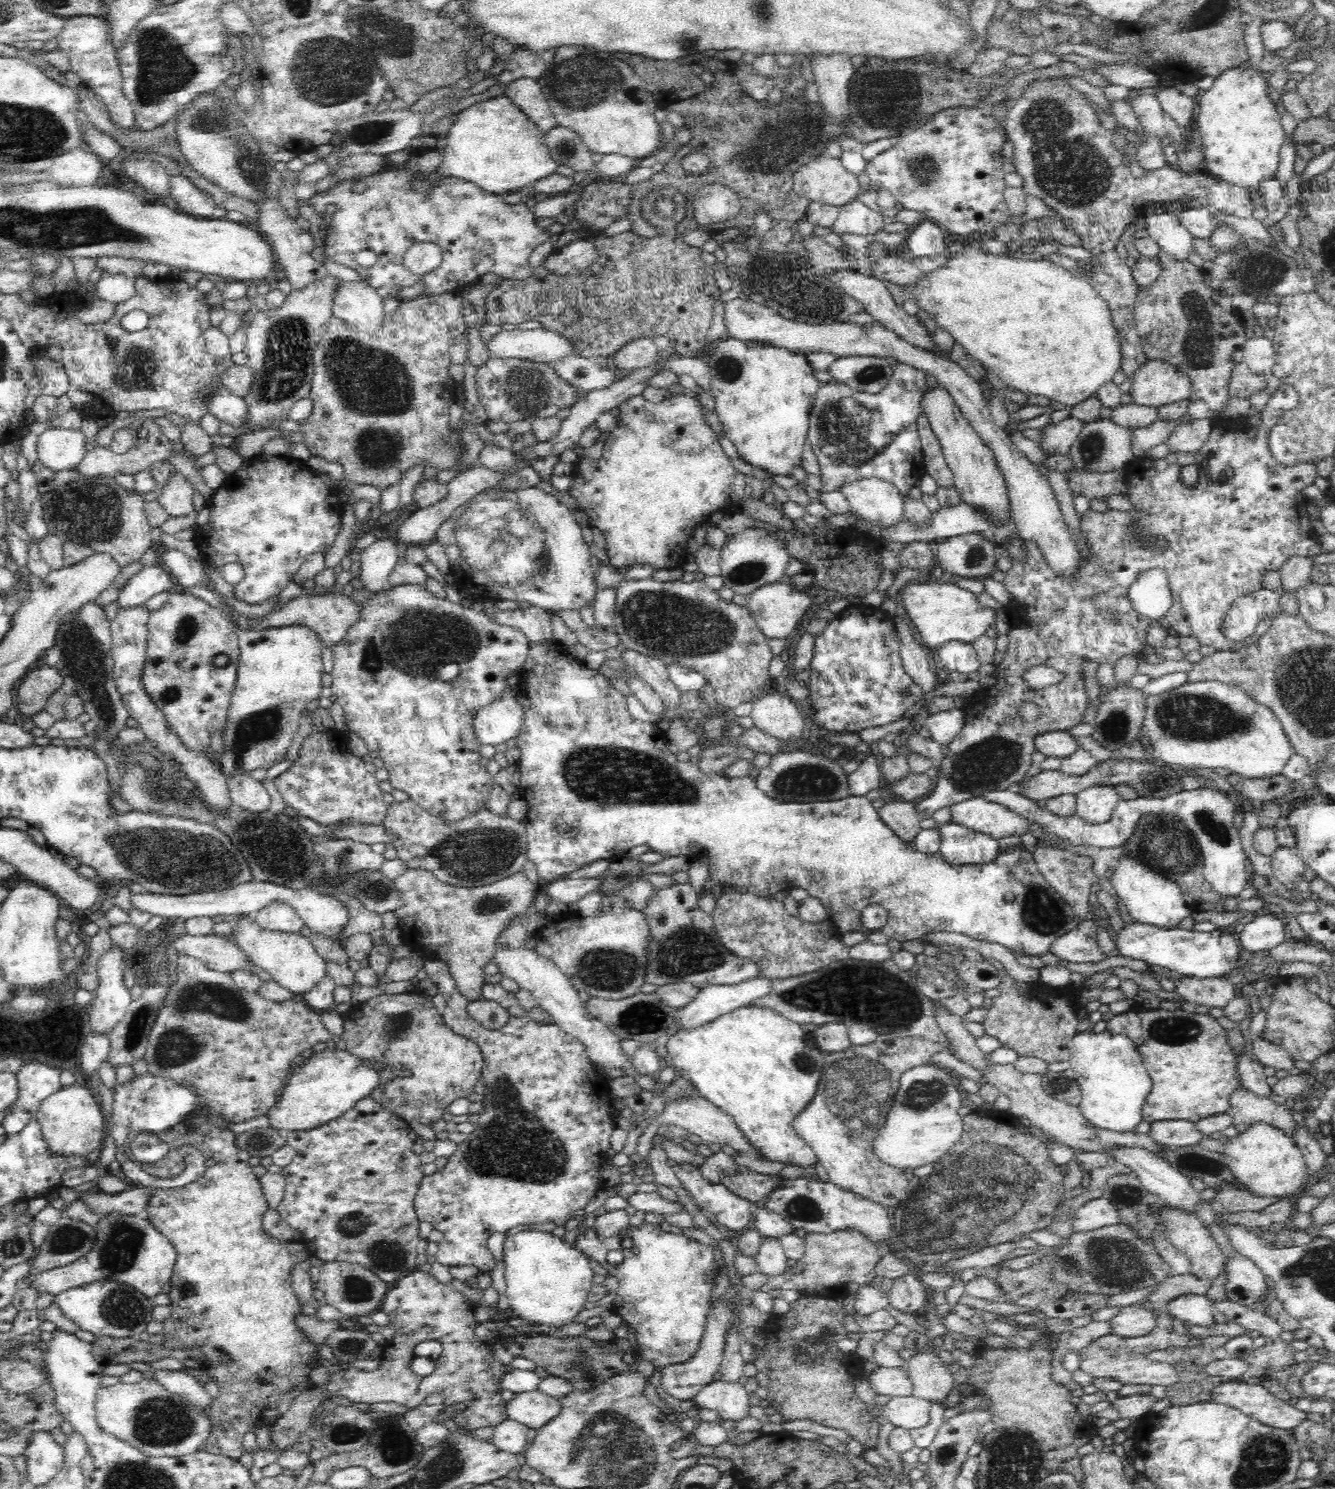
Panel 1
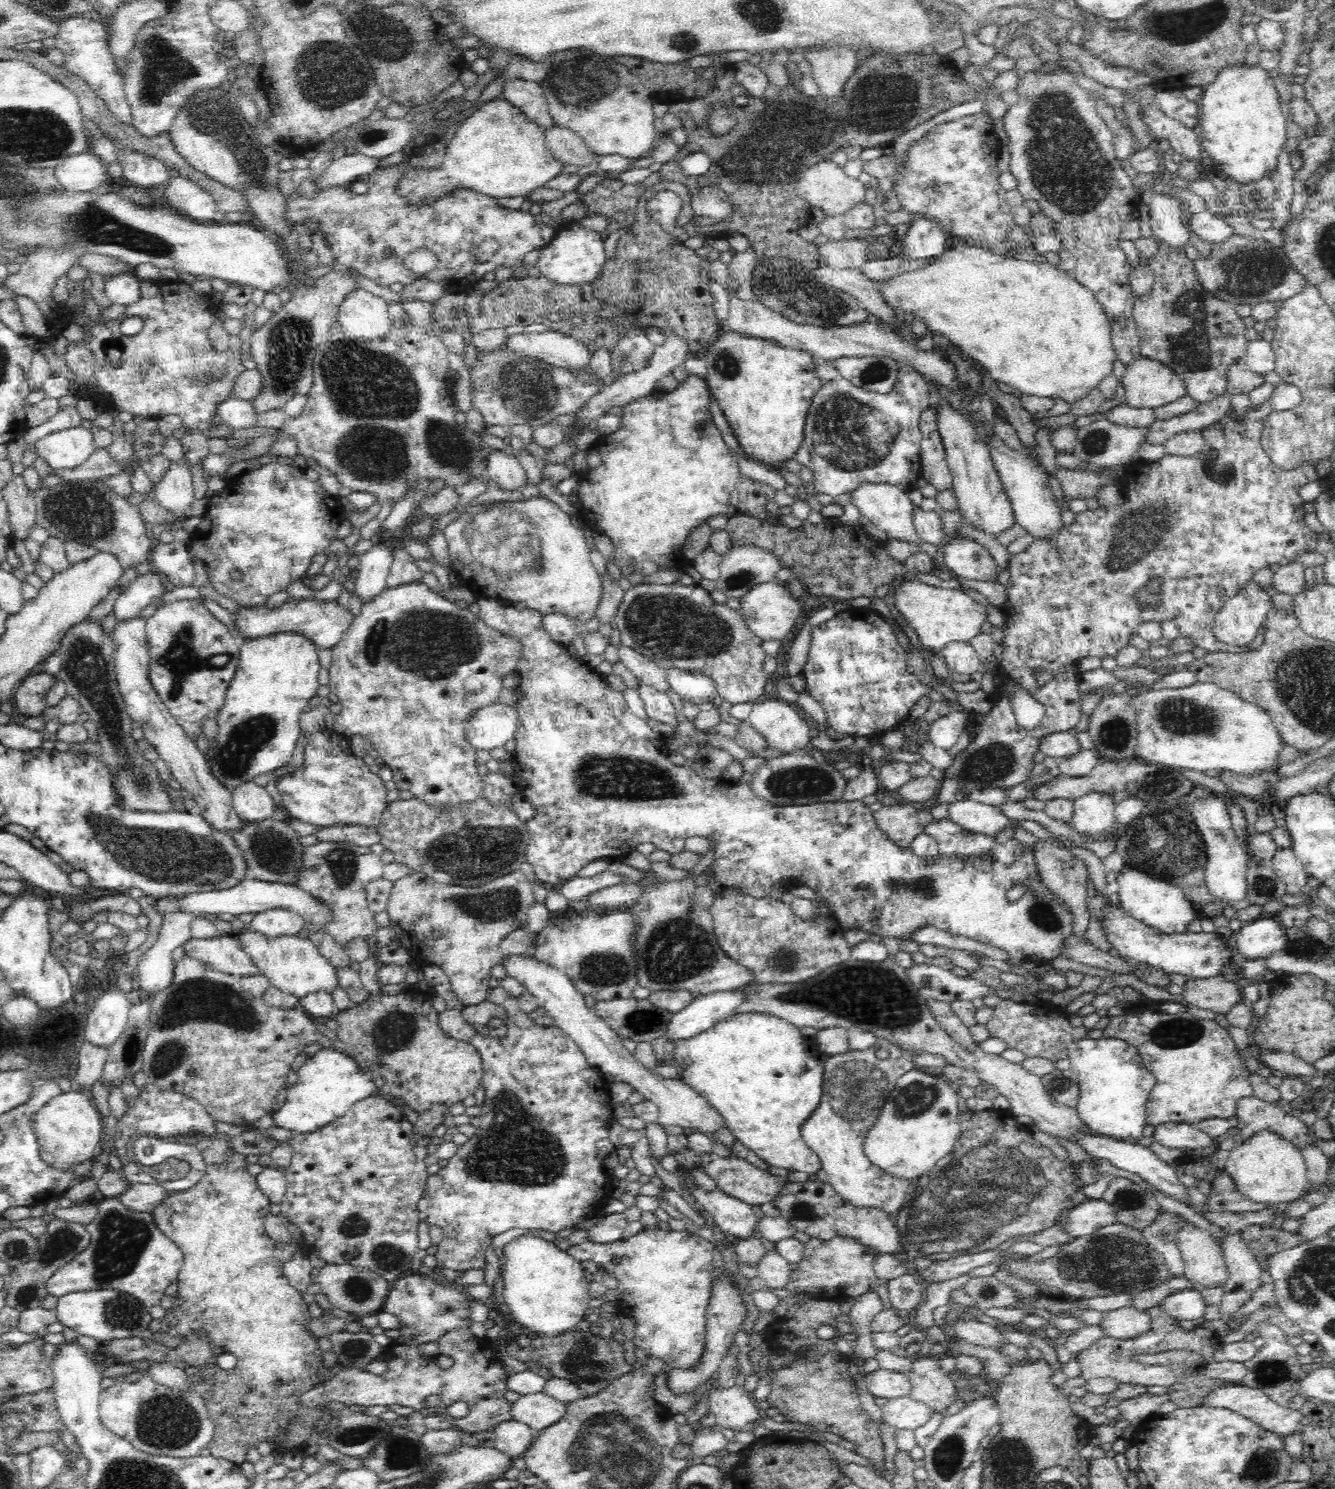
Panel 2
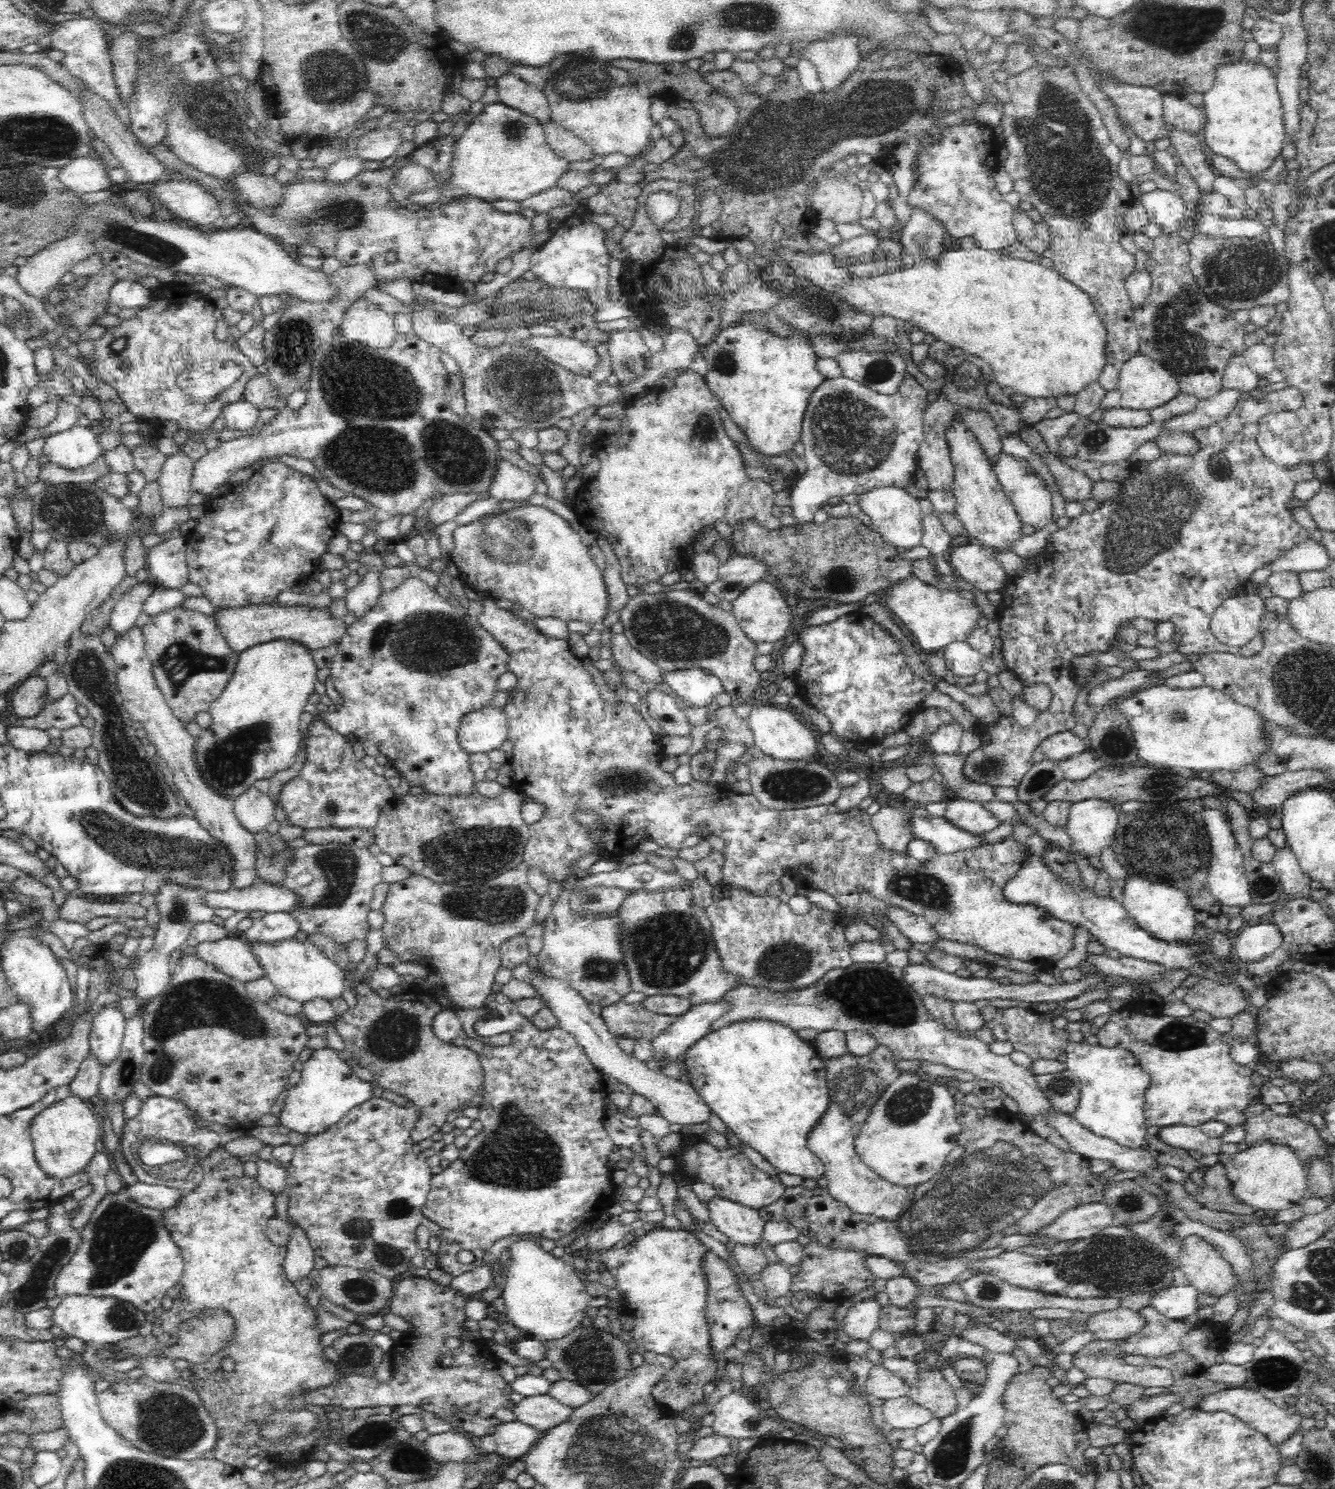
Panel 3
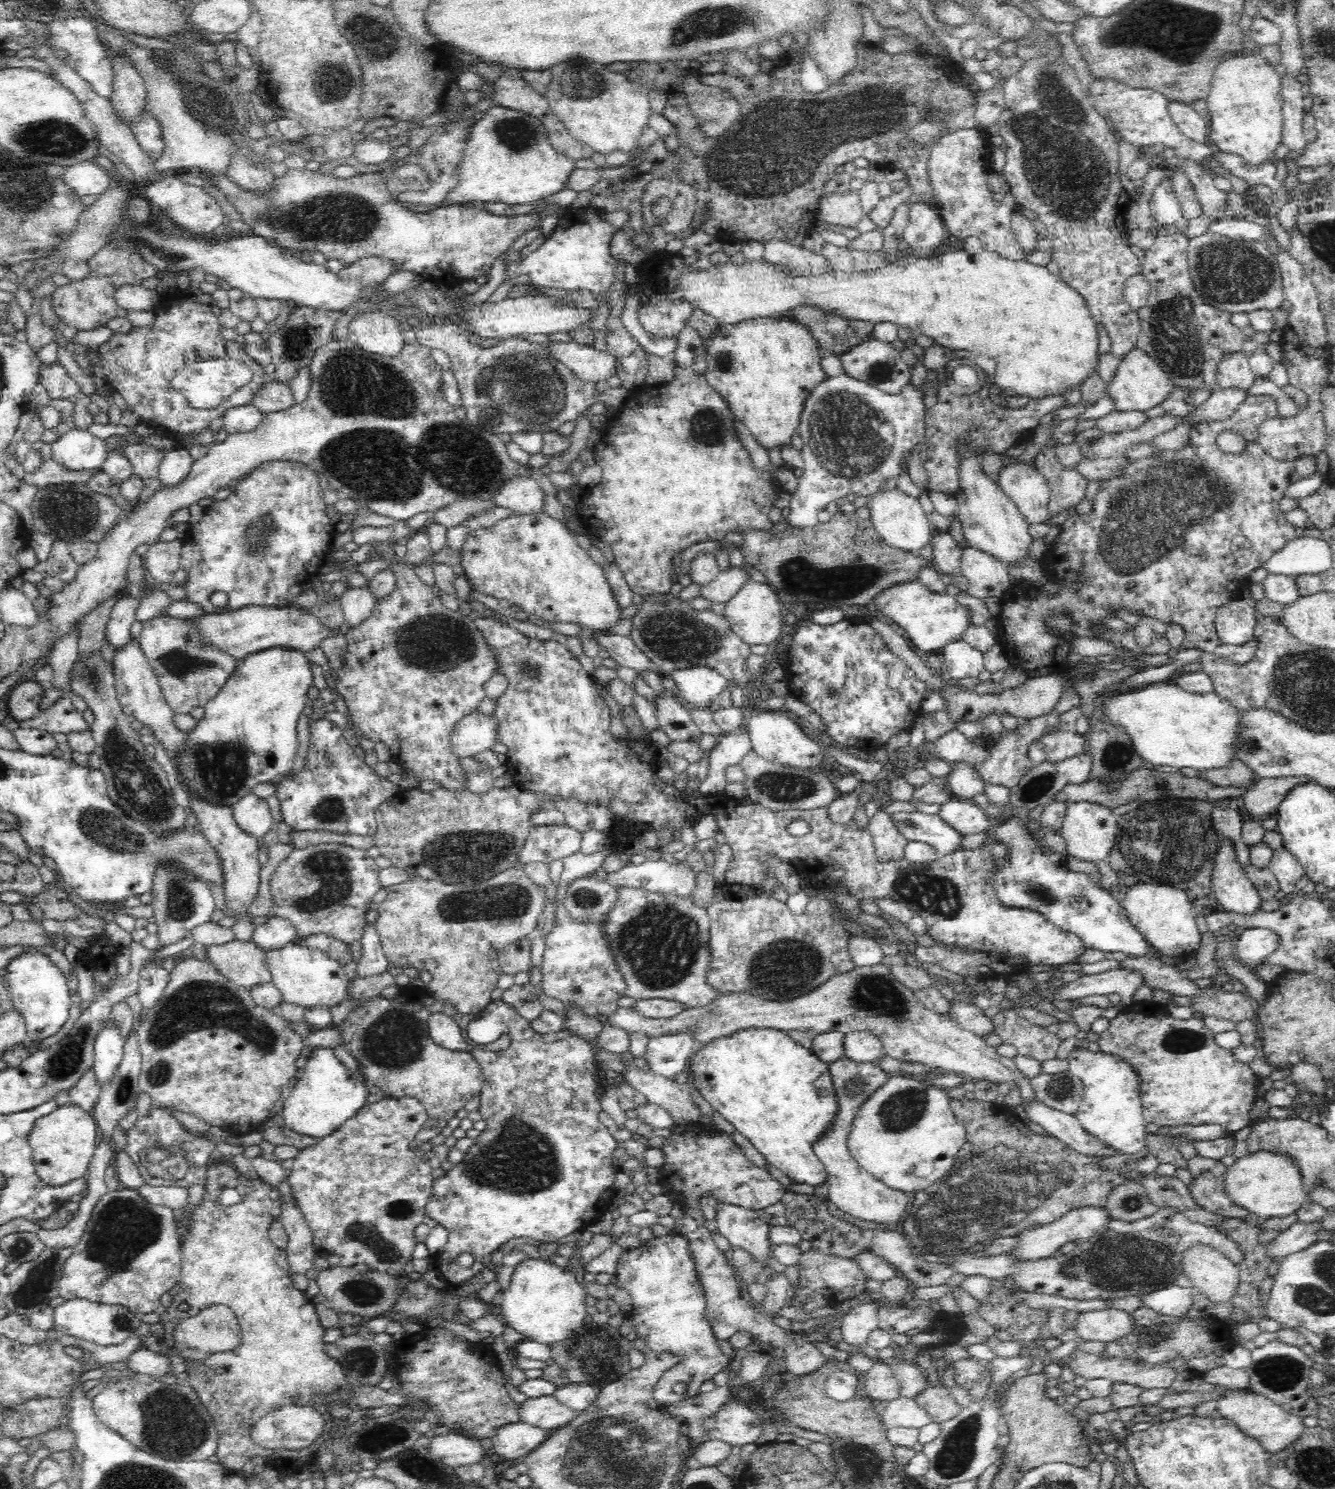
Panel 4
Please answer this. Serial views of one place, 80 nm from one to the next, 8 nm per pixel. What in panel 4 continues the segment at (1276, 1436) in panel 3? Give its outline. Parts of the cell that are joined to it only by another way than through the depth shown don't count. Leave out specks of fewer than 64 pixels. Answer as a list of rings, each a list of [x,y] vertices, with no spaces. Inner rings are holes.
[[[1247,1390],[1232,1391],[1226,1398],[1218,1400],[1218,1402],[1204,1402],[1200,1406],[1196,1406],[1194,1414],[1198,1418],[1207,1418],[1210,1420],[1218,1420],[1219,1417],[1229,1420],[1242,1434],[1256,1438],[1258,1440],[1259,1448],[1263,1452],[1270,1455],[1278,1454],[1286,1448],[1290,1448],[1305,1429],[1302,1423],[1303,1417],[1287,1413],[1278,1403],[1266,1398],[1265,1396],[1254,1394]]]

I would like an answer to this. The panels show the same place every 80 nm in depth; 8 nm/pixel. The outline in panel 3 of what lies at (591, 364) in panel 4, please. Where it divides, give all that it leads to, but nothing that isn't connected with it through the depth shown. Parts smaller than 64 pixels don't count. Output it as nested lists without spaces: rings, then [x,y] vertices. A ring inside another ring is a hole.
[[[562,334],[557,336],[532,336],[520,341],[538,350],[550,362],[554,362],[570,370],[578,376],[592,376],[592,372],[600,366],[602,358],[594,347],[576,338]]]

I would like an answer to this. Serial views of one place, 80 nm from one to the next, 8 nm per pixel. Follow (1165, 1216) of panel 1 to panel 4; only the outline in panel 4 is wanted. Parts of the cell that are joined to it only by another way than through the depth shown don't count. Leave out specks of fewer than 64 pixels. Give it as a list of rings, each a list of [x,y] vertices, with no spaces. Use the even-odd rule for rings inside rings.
[[[1196,1244],[1182,1253],[1182,1270],[1191,1280],[1194,1291],[1207,1296],[1213,1305],[1231,1302],[1238,1290],[1238,1284],[1240,1284],[1238,1265],[1226,1257],[1224,1253],[1201,1244]]]

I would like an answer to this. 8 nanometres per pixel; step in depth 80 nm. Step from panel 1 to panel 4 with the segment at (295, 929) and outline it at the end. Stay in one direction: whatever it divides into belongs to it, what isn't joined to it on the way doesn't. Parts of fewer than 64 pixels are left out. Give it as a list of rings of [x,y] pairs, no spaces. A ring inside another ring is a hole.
[[[274,915],[266,923],[258,924],[252,941],[265,951],[282,950],[284,946],[288,946],[290,942],[293,942],[292,940],[296,935],[290,922]]]

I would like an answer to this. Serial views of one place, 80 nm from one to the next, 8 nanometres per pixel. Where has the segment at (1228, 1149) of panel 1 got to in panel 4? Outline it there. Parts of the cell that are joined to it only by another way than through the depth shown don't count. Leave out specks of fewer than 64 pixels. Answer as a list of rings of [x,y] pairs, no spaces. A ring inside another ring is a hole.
[[[1274,1153],[1248,1154],[1238,1159],[1227,1167],[1224,1181],[1227,1197],[1235,1206],[1265,1218],[1266,1221],[1297,1214],[1309,1201],[1299,1171],[1291,1162],[1290,1157]]]

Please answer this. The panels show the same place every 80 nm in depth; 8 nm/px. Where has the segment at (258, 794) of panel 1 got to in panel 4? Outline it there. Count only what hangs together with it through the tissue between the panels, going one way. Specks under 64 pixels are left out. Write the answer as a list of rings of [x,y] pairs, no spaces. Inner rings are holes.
[[[248,794],[231,808],[236,824],[256,839],[275,827],[272,813],[266,801],[258,795]]]

